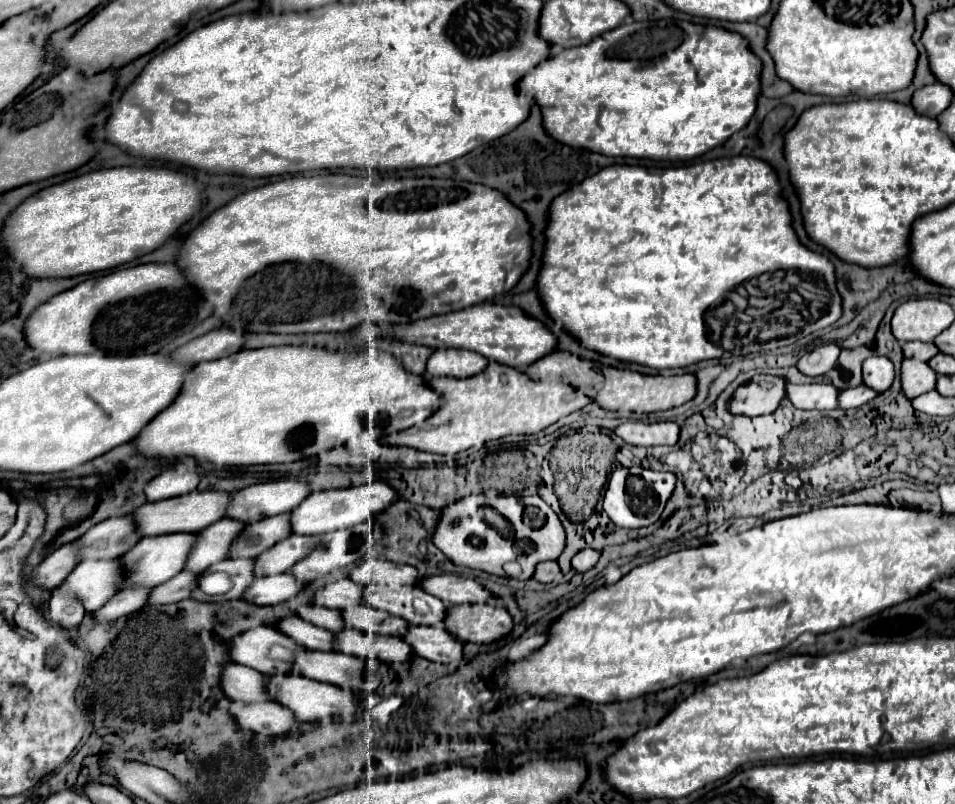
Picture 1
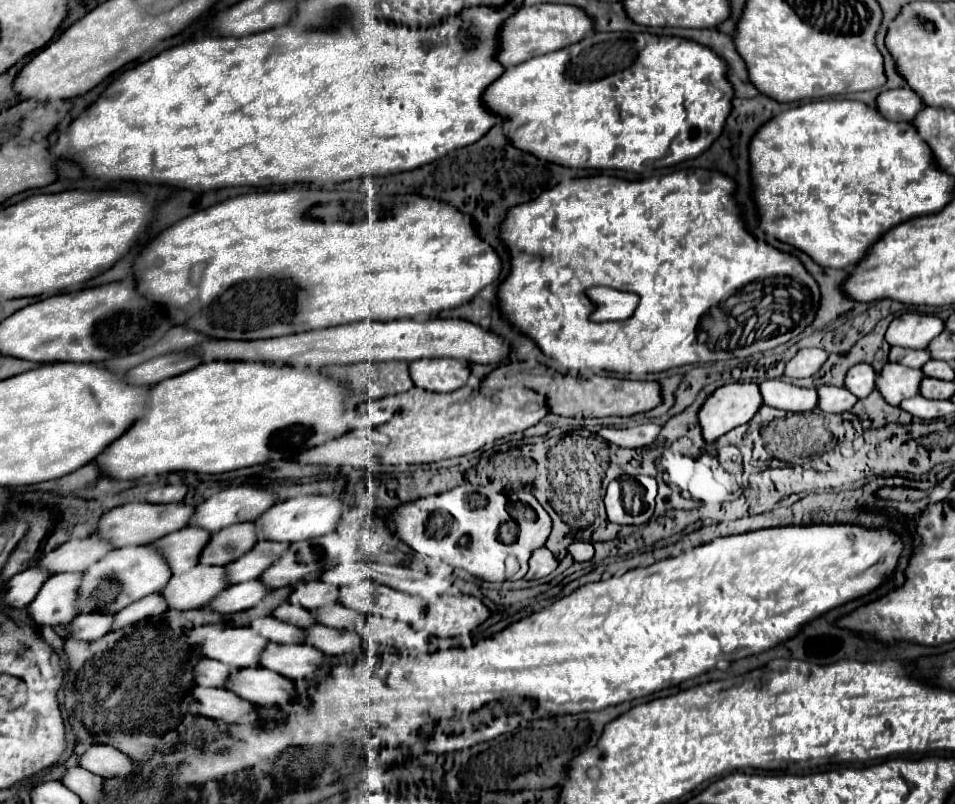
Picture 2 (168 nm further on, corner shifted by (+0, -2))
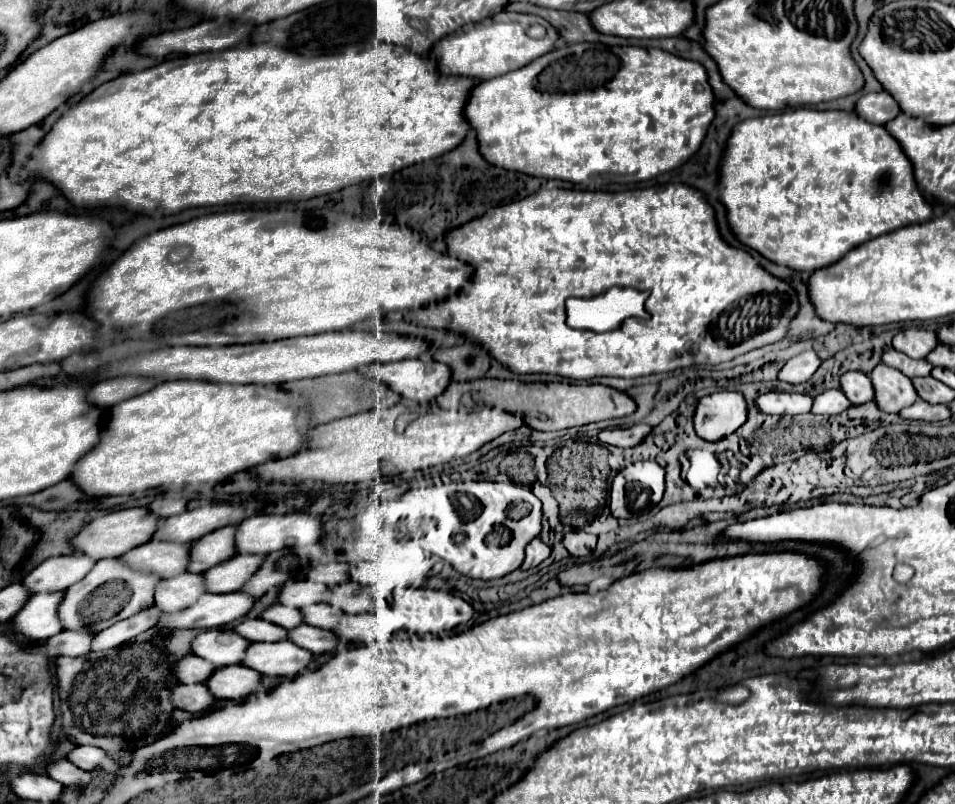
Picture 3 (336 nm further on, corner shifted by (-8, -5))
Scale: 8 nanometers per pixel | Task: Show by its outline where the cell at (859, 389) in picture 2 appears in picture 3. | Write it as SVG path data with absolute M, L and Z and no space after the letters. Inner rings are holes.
M849 371L841 377L841 391L853 405L873 401L875 391L871 389L871 377L863 371Z

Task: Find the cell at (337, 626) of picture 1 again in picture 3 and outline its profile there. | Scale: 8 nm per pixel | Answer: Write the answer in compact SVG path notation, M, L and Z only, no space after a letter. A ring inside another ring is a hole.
M279 603L271 605L269 609L265 609L261 617L263 617L265 621L271 621L271 623L275 623L275 625L285 627L287 631L289 631L289 629L295 629L295 627L299 627L299 625L303 623L303 615L301 615L299 609L291 609L291 607L279 605Z

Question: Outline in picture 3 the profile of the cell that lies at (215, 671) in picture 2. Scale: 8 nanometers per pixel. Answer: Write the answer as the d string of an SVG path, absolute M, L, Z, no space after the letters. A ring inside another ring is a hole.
M187 655L177 663L177 677L181 683L207 683L215 669L217 667L211 665L211 661L197 655Z

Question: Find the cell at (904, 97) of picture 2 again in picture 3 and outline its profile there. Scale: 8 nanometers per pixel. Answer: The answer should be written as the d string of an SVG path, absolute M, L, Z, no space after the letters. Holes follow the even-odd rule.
M881 91L863 95L855 105L855 113L859 113L859 117L865 117L865 121L873 121L875 125L885 125L885 121L895 119L901 109L891 93Z

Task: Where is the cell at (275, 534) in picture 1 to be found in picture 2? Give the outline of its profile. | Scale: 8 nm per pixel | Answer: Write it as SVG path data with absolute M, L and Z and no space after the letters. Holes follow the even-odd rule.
M243 522L239 526L227 526L219 532L213 532L207 546L203 548L199 562L209 566L225 566L235 558L243 556L257 544L255 524Z

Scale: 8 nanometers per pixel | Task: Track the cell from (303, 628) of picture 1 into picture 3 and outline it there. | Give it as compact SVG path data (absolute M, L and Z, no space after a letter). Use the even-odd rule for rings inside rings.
M247 619L243 623L239 623L235 627L235 631L243 637L247 637L249 641L257 643L257 641L287 641L287 629L279 627L279 625L271 625L271 621L263 621L263 619Z

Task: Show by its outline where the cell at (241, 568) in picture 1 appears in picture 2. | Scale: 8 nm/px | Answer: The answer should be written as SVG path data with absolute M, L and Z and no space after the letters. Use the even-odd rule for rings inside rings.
M203 566L187 570L181 576L173 576L165 588L159 590L167 598L167 606L173 610L191 610L205 606L215 594L227 588L223 566Z

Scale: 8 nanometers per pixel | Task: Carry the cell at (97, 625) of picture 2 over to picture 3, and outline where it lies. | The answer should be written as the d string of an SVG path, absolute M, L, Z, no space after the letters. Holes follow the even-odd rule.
M61 631L55 637L47 639L47 643L45 643L45 647L41 651L45 651L49 657L59 657L59 655L79 657L79 655L87 655L91 651L93 637L95 637L93 633Z

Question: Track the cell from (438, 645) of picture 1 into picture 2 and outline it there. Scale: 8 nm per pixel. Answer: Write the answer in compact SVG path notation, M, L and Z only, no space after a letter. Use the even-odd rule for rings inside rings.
M367 616L361 636L367 644L389 644L397 650L427 650L427 636L415 634L409 624L381 616Z

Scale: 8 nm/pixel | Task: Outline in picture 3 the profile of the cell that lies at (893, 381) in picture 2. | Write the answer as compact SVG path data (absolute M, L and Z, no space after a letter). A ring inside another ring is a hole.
M879 363L869 377L875 387L875 401L885 413L899 413L919 397L915 393L913 381L901 371L891 369L889 365Z

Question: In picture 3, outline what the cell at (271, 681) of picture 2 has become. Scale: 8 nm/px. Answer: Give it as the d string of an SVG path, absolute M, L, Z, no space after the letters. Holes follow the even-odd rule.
M245 665L221 667L207 681L207 687L217 699L229 699L237 703L245 701L253 693L265 691L265 687L261 685L261 673L255 673Z

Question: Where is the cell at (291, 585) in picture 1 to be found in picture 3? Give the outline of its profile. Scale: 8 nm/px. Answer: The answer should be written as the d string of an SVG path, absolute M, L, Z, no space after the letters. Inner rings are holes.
M243 591L221 595L205 593L195 605L191 605L191 609L183 609L179 613L163 613L159 625L169 629L221 627L247 615L253 609L255 601L255 597Z

